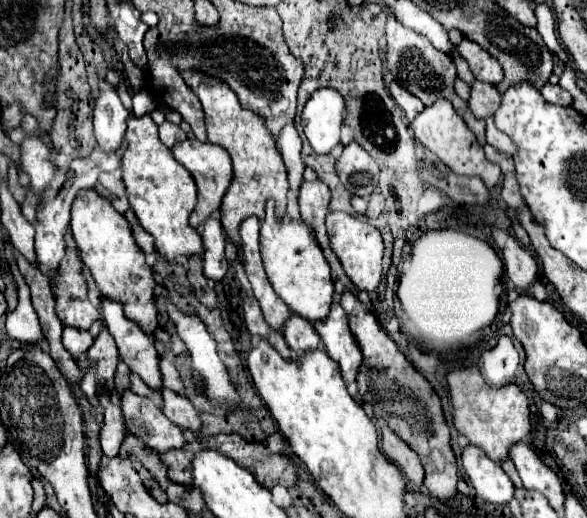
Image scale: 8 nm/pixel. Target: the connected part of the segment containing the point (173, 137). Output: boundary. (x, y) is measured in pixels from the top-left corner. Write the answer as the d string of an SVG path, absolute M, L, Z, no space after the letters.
M166 120L158 130L160 130L160 142L162 142L164 146L168 146L168 148L172 148L176 142L186 140L186 132L182 132L180 126L176 126L176 124L168 122L168 120Z

